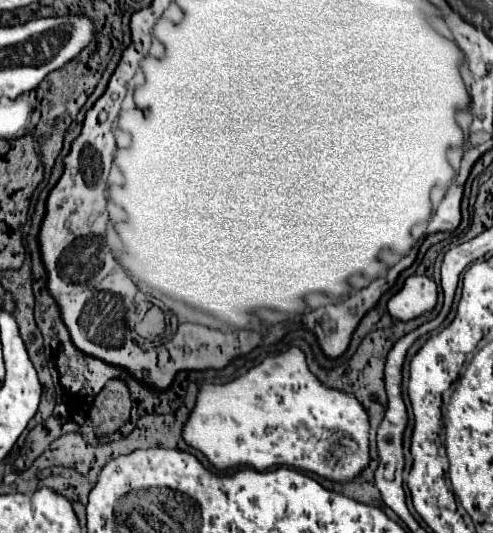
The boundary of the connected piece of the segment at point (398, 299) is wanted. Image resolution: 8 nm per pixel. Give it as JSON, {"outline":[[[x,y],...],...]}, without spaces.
{"outline":[[[412,275],[406,279],[402,291],[388,301],[388,313],[392,319],[410,321],[434,309],[438,299],[438,287],[430,277]]]}

